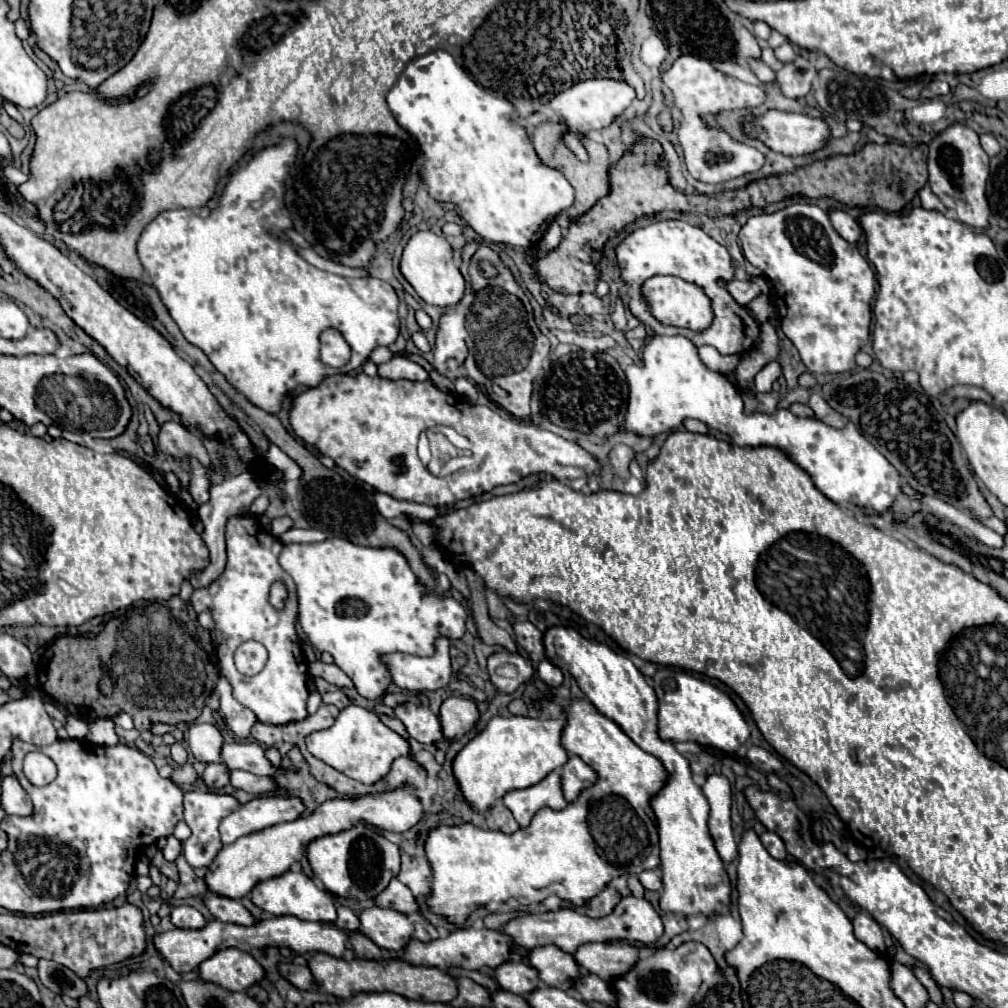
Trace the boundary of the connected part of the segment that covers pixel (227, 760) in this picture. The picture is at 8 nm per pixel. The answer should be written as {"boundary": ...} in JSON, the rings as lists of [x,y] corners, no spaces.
{"boundary":[[[232,742],[222,746],[222,762],[228,768],[246,770],[260,776],[276,776],[280,774],[278,768],[274,768],[258,742]]]}

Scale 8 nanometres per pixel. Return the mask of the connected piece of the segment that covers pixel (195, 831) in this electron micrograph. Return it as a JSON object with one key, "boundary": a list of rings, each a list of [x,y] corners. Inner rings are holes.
{"boundary":[[[192,790],[192,792],[184,794],[184,822],[192,828],[192,836],[188,840],[184,840],[182,846],[184,846],[184,856],[192,868],[208,866],[216,858],[216,854],[222,850],[218,824],[224,816],[228,816],[238,806],[240,804],[232,796],[210,792],[210,790]]]}

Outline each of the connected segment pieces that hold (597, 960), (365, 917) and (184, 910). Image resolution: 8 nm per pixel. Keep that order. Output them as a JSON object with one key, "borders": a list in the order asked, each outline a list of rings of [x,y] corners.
{"borders":[[[[620,940],[594,942],[582,944],[574,958],[588,972],[612,982],[616,976],[622,976],[622,972],[630,972],[630,968],[634,968],[634,964],[640,960],[640,950]]],[[[370,906],[362,910],[360,922],[360,932],[370,938],[378,948],[390,952],[404,950],[414,934],[414,926],[408,922],[406,914],[390,908]]],[[[186,904],[174,906],[170,918],[172,918],[172,924],[174,924],[176,928],[190,928],[190,930],[196,930],[196,928],[204,928],[204,926],[206,926],[204,916],[202,916],[196,908],[186,906]]]]}

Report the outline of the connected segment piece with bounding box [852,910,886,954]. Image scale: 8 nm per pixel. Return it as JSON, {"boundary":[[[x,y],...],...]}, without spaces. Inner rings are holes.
{"boundary":[[[858,910],[856,916],[852,918],[852,926],[854,926],[854,936],[858,940],[862,940],[868,948],[872,948],[878,954],[882,954],[886,950],[882,928],[878,926],[878,922],[868,912]]]}

